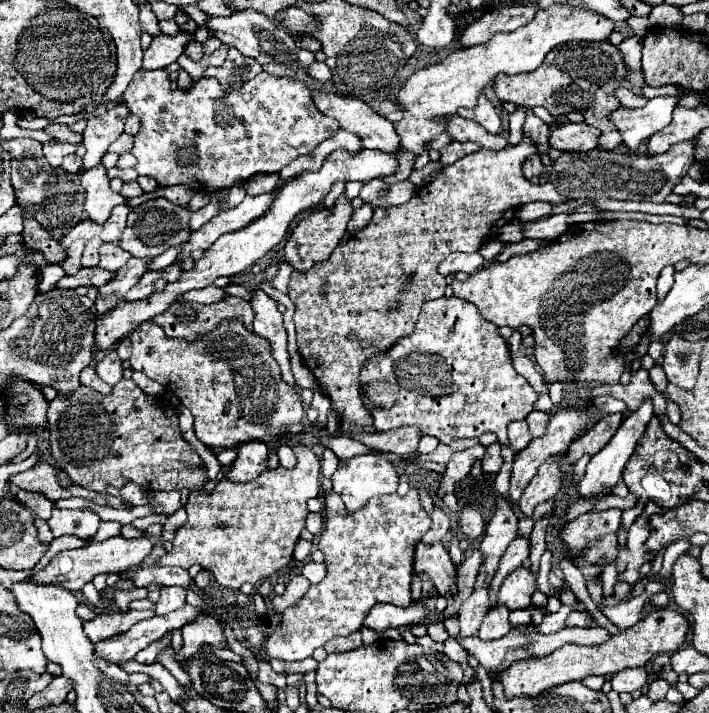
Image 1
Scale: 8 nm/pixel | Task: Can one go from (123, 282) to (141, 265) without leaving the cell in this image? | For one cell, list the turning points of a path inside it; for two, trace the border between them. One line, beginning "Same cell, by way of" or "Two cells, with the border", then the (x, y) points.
Same cell, by way of (129, 274)

